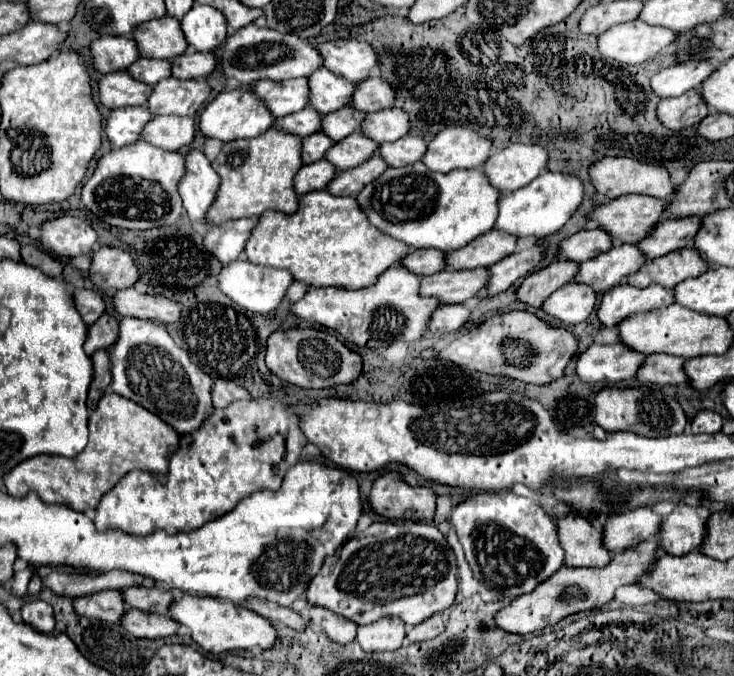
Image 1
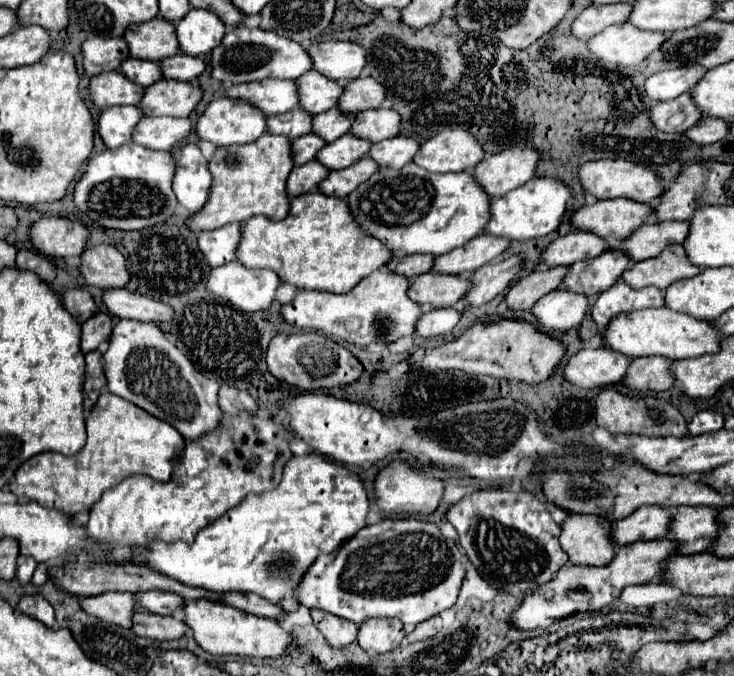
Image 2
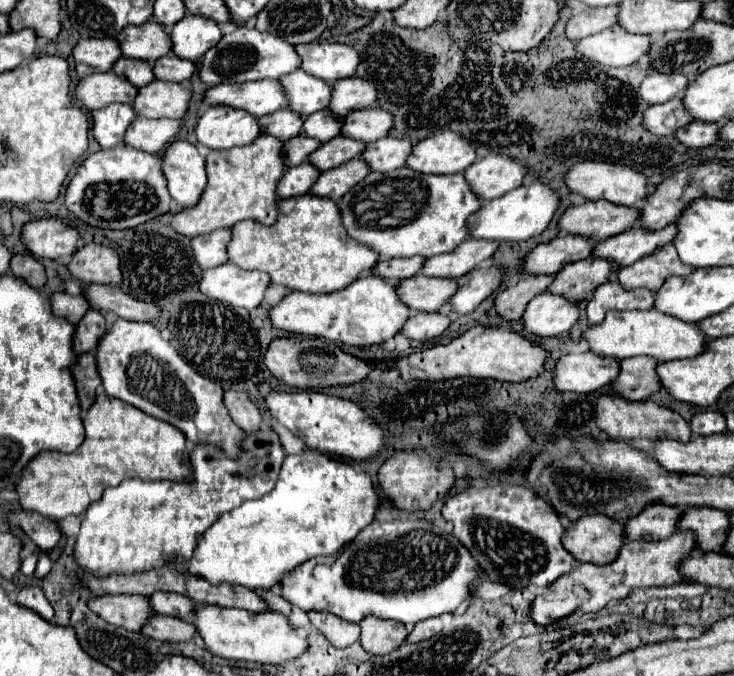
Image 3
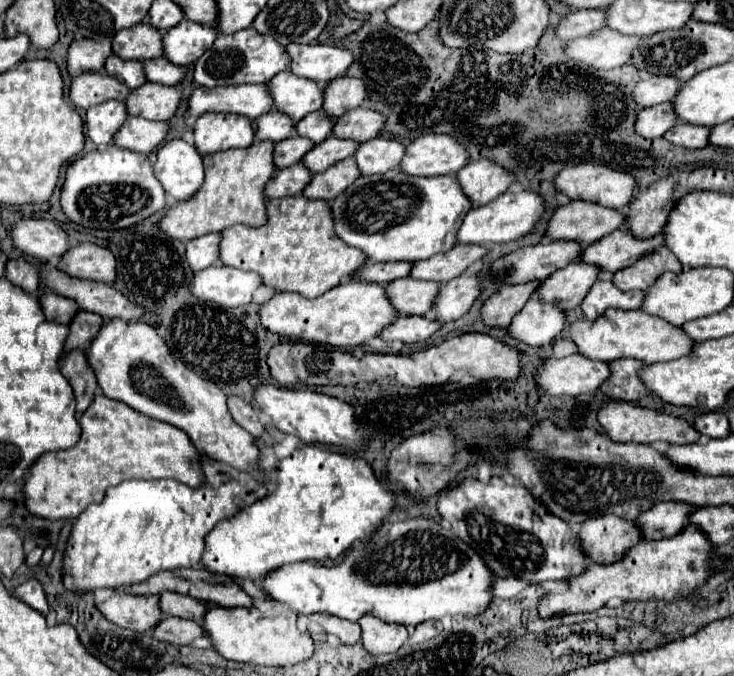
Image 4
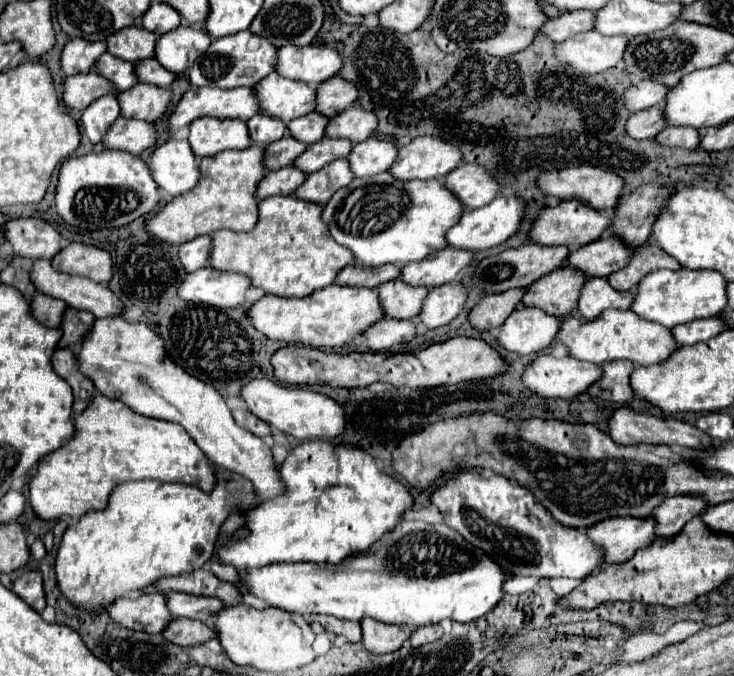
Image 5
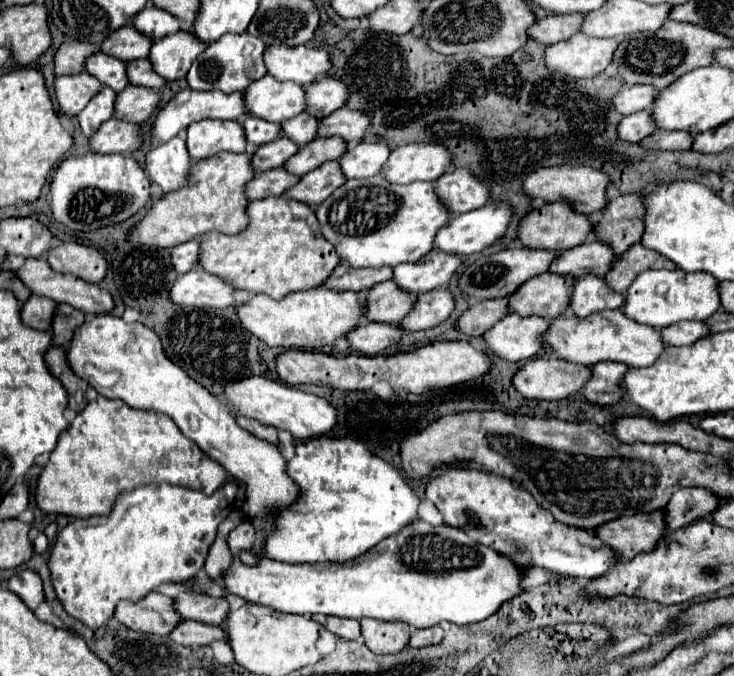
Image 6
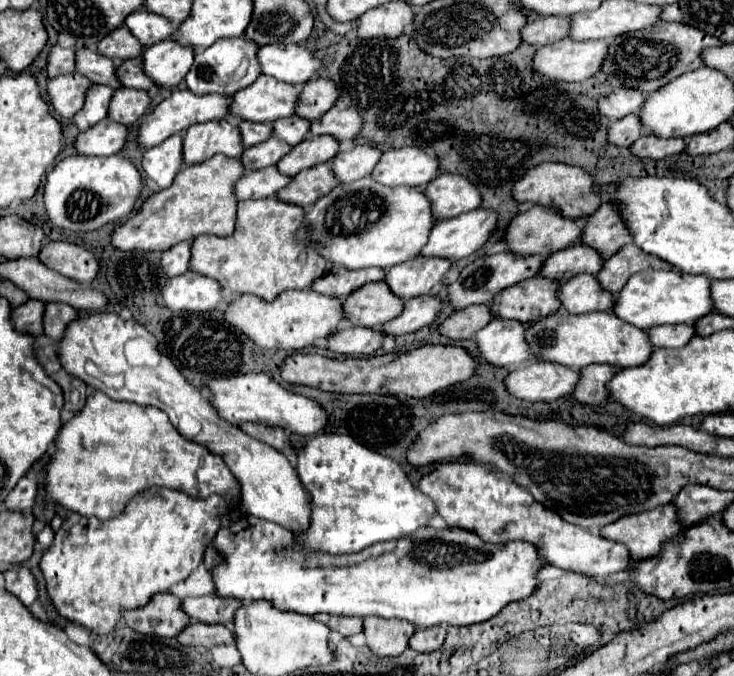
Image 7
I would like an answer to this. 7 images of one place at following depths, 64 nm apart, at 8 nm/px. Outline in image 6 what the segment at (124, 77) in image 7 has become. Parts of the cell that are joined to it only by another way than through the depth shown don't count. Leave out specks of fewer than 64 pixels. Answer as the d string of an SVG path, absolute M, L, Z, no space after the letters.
M146 58L128 62L126 72L128 72L128 82L132 86L144 86L144 88L160 90L166 84L164 80L158 80L158 76L154 76L154 72L150 72L150 62Z

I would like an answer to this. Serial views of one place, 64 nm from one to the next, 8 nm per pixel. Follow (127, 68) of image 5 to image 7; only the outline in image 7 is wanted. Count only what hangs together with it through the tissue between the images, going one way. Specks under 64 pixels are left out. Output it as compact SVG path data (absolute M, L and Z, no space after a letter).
M76 48L76 72L84 74L94 84L106 84L110 88L118 88L118 80L114 80L116 64L88 48Z

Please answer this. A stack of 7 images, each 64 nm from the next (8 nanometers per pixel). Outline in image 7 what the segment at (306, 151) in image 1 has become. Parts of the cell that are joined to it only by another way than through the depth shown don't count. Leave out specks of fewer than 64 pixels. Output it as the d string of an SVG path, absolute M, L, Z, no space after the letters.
M270 138L270 140L264 140L262 144L254 144L246 148L240 156L240 162L244 170L258 170L258 168L274 166L286 152L290 152L290 146L286 142Z

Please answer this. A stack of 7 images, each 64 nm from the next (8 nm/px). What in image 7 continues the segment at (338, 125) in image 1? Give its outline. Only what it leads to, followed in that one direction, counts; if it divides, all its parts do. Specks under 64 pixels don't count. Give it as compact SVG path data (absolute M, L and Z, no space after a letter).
M288 116L288 118L272 122L272 134L274 134L274 138L284 140L290 146L296 146L300 140L304 140L308 126L310 126L310 122L298 118L298 116Z

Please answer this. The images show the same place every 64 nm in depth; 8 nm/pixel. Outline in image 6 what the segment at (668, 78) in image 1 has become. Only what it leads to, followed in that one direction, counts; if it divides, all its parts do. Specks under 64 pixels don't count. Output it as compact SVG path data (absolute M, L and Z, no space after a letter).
M626 86L622 88L614 98L612 98L612 108L622 114L634 114L640 110L648 110L654 102L654 88L646 88L646 86Z

